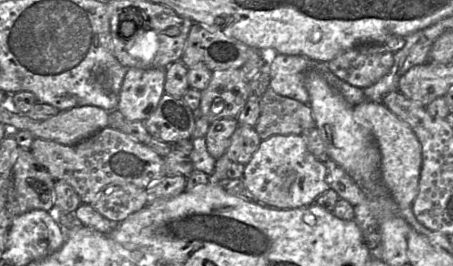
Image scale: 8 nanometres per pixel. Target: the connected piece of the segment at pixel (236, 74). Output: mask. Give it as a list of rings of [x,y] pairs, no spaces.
[[[241,68],[215,70],[206,88],[201,91],[197,115],[208,122],[236,118],[249,97],[248,84]]]

